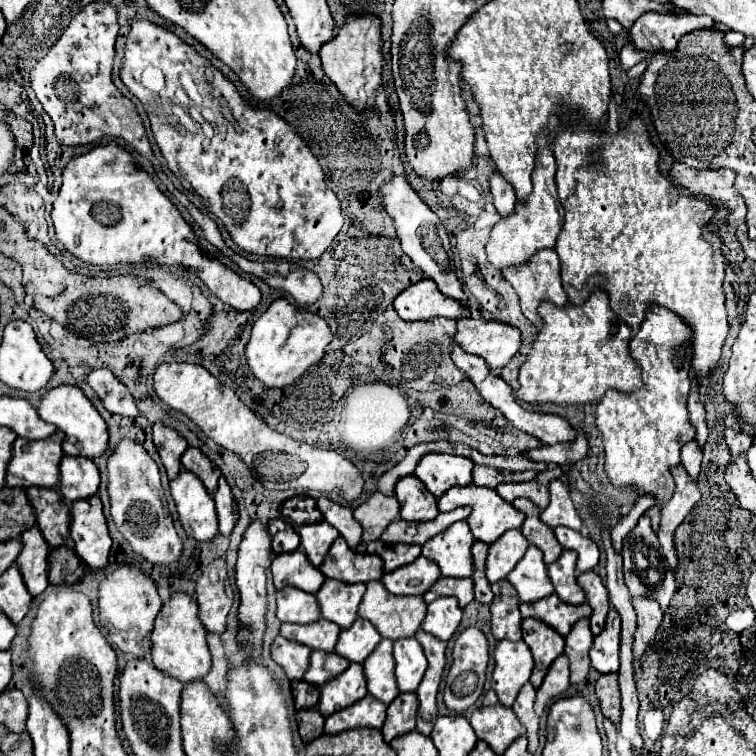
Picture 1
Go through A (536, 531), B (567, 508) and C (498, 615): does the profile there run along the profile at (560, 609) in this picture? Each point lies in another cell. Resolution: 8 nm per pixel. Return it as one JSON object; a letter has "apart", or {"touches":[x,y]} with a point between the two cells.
{"A":"apart","B":"apart","C":{"touches":[520,611]}}

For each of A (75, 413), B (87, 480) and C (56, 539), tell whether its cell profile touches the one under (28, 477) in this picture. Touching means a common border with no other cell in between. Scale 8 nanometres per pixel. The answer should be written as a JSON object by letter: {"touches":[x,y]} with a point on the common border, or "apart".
{"A":{"touches":[62,441]},"B":{"touches":[59,470]},"C":{"touches":[40,487]}}

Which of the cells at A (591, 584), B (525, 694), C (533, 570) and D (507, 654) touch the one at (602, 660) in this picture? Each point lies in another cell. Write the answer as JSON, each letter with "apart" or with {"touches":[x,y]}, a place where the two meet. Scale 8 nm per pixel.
{"A":{"touches":[604,624]},"B":"apart","C":"apart","D":"apart"}

